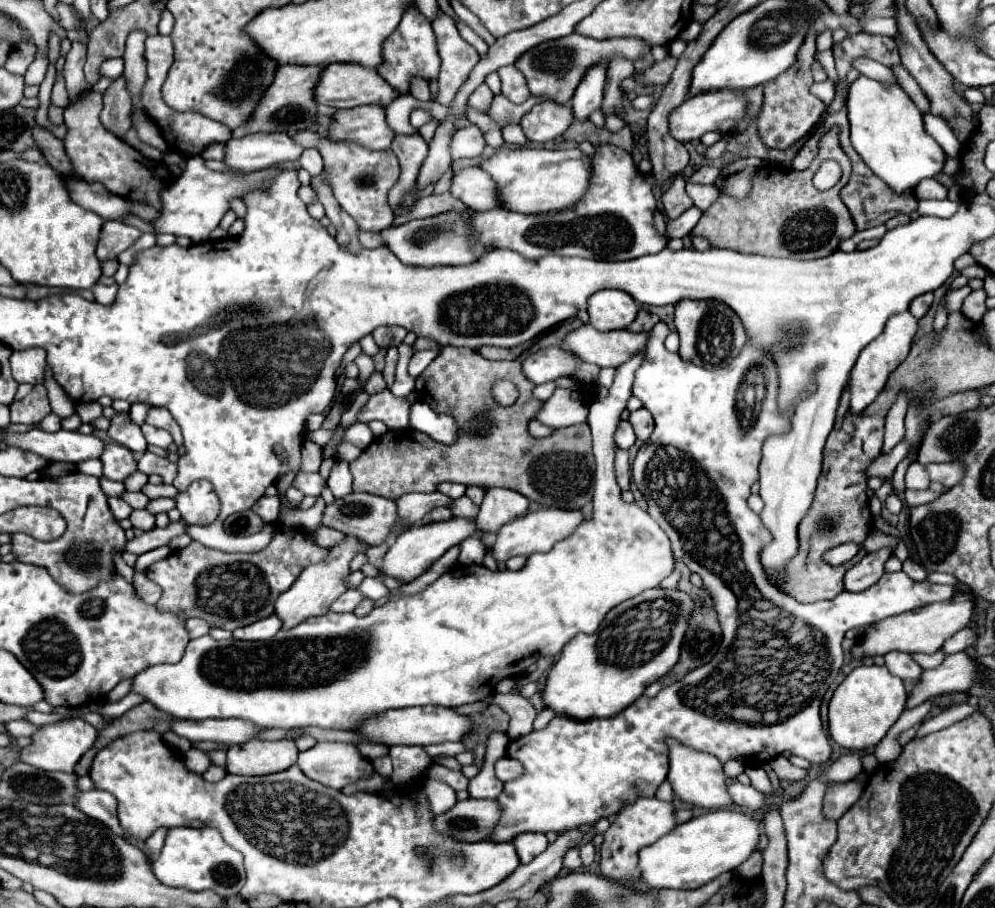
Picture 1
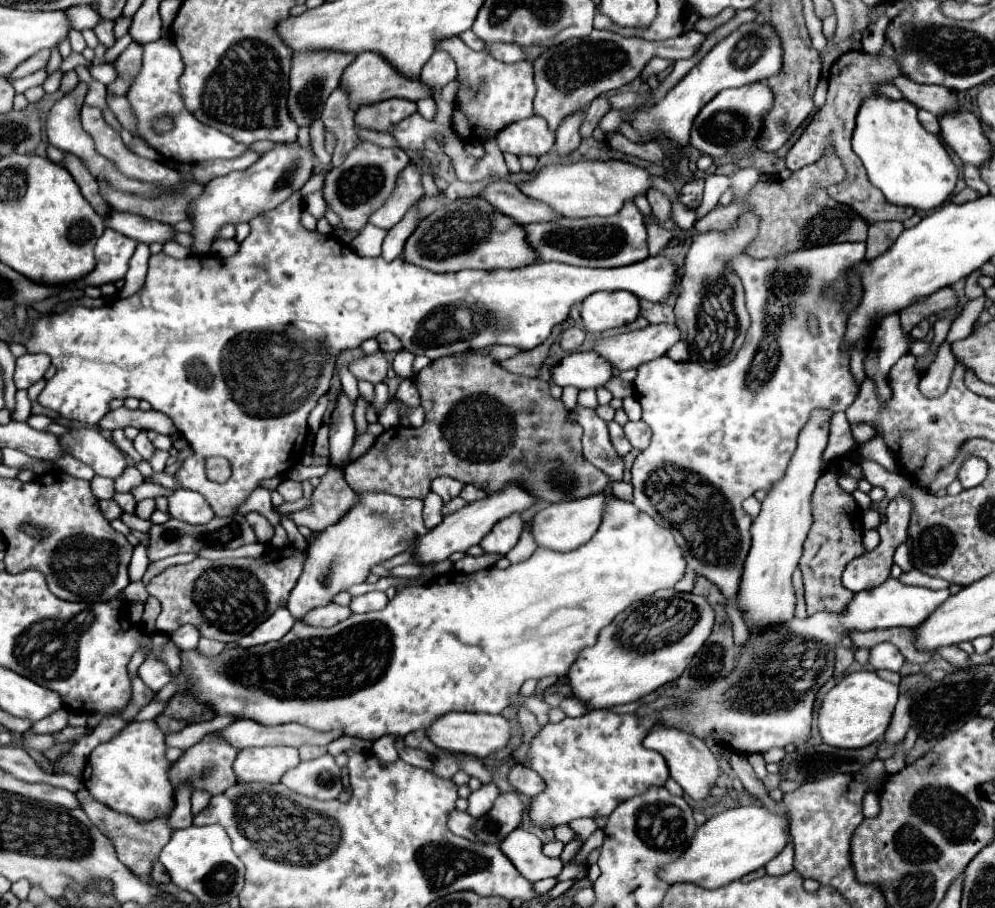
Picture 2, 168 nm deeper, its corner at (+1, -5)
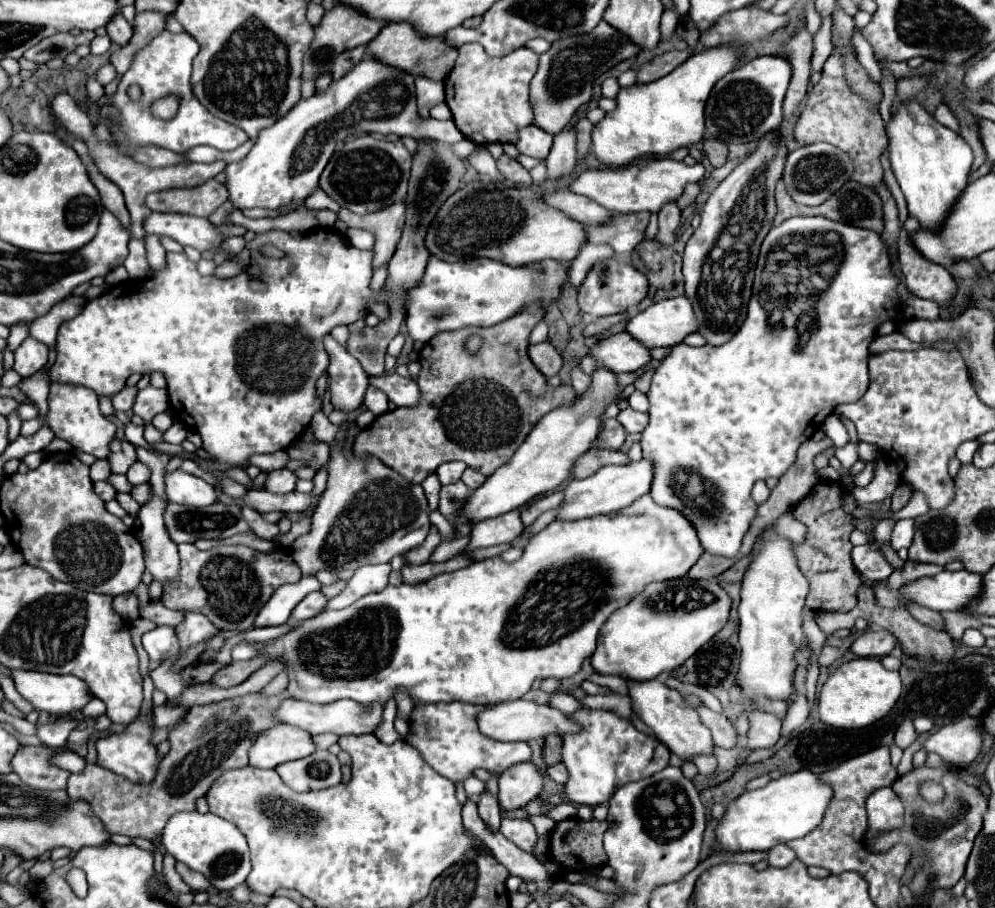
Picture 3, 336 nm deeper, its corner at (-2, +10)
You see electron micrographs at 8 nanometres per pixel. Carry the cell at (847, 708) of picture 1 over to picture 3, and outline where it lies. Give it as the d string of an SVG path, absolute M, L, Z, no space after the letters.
M854 658L842 664L820 690L818 716L834 728L864 728L884 718L900 696L900 676L890 672L876 658Z

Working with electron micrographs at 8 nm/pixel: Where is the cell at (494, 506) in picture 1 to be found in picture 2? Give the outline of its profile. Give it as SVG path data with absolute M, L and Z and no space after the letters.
M519 513L509 515L507 519L501 519L499 523L495 523L493 531L487 533L479 545L485 549L485 553L501 553L501 555L505 555L519 541L519 535L523 531L523 523L525 521L521 519Z

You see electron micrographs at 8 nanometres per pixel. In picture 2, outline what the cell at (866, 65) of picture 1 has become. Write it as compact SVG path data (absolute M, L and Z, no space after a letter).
M903 75L891 79L891 83L901 91L901 95L911 101L919 109L927 109L935 113L937 117L949 111L955 111L959 107L957 93L939 85L921 85L913 79L907 79Z

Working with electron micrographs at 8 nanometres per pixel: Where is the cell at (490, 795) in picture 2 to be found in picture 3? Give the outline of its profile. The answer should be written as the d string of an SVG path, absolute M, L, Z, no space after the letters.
M488 792L482 794L482 798L480 798L480 802L478 802L478 812L480 812L484 824L490 828L490 832L498 832L502 816L500 816L498 800L496 800L492 794L488 794Z

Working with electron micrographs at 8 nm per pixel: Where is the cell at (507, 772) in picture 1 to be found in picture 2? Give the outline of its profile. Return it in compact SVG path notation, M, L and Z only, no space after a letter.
M523 765L511 767L511 771L507 775L507 781L513 787L513 791L517 791L521 795L527 795L527 797L533 797L533 795L537 795L545 789L543 779L535 771L531 771Z

